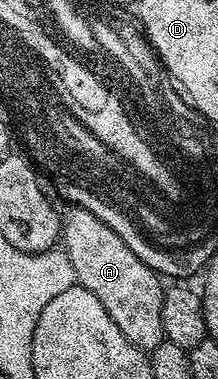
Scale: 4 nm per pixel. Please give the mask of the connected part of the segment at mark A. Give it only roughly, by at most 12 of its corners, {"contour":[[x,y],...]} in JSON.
{"contour":[[82,206],[60,240],[75,281],[147,354],[164,284]]}

